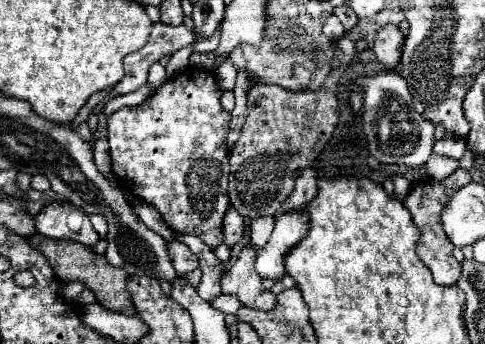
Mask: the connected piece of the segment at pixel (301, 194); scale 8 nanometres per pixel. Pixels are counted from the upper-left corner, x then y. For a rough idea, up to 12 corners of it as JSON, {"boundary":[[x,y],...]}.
{"boundary":[[308,166],[282,210],[304,208],[318,194],[318,174]]}

